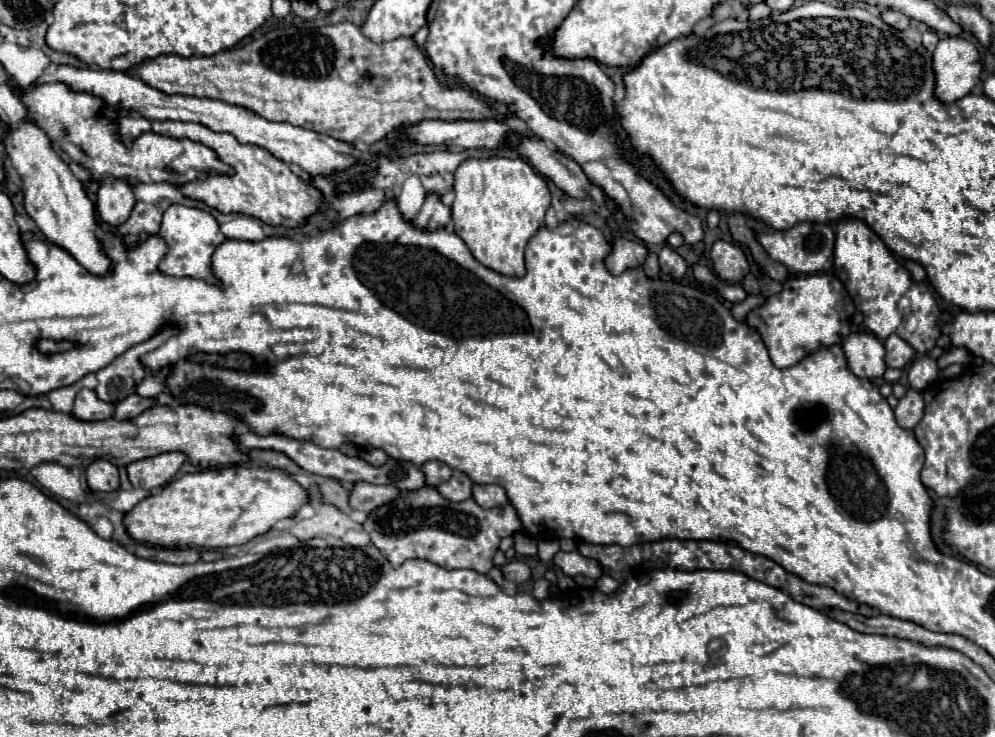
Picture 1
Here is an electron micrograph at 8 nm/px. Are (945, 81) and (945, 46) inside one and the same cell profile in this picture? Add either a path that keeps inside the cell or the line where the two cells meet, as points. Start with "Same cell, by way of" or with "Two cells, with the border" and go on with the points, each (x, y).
Same cell, by way of (940, 69)

